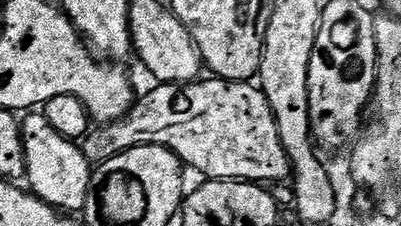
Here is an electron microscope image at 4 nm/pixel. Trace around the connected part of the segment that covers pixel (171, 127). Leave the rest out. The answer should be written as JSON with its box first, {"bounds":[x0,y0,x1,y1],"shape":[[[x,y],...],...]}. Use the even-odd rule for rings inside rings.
{"bounds":[82,76,293,184],"shape":[[[215,76],[206,78],[181,86],[176,84],[153,85],[153,90],[141,102],[139,99],[125,118],[89,129],[82,142],[82,149],[88,161],[99,164],[130,148],[164,146],[174,151],[185,167],[193,166],[198,173],[204,174],[200,176],[208,180],[239,180],[272,184],[268,182],[280,182],[287,174],[289,177],[293,173],[292,163],[278,136],[278,124],[274,112],[259,85],[251,81],[231,82]]]}

